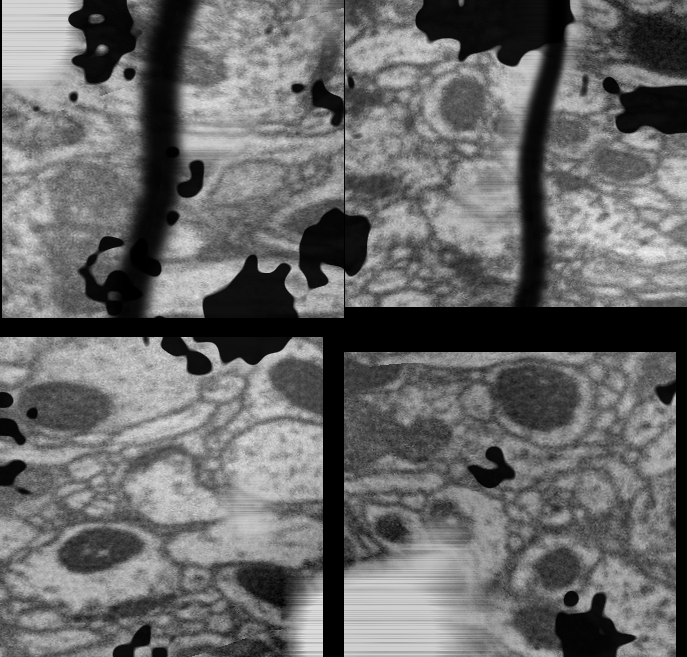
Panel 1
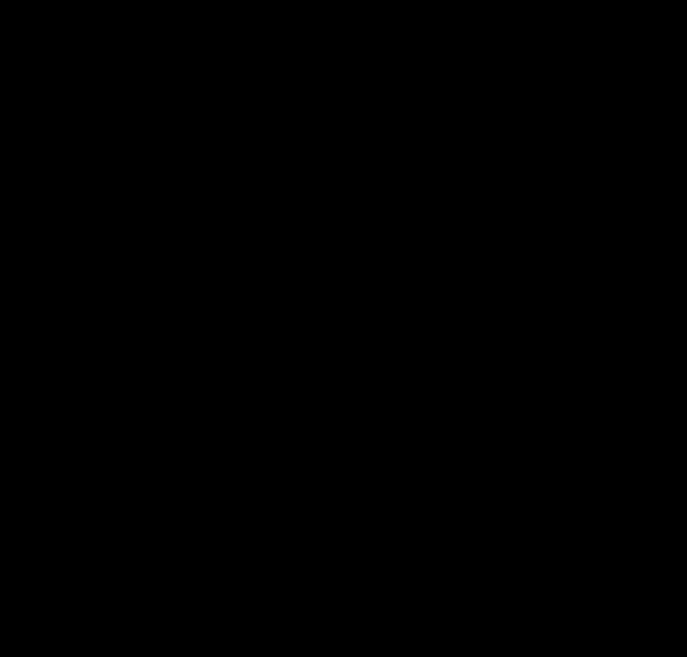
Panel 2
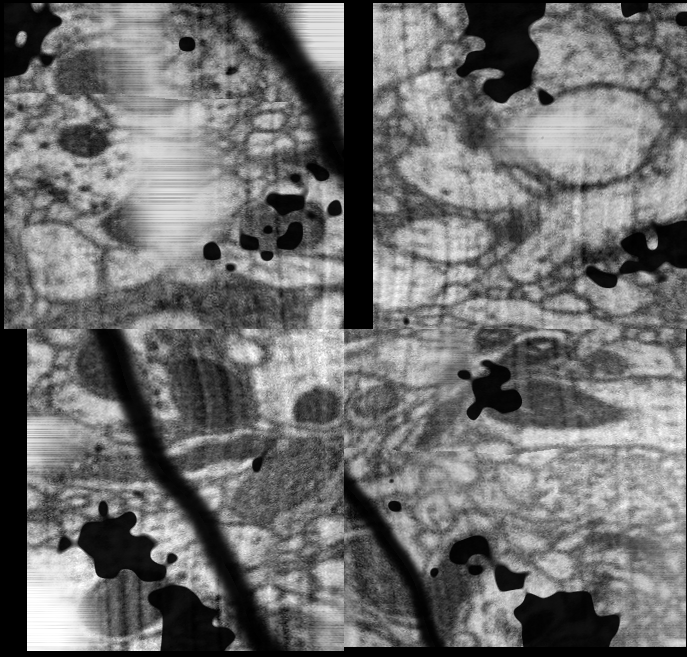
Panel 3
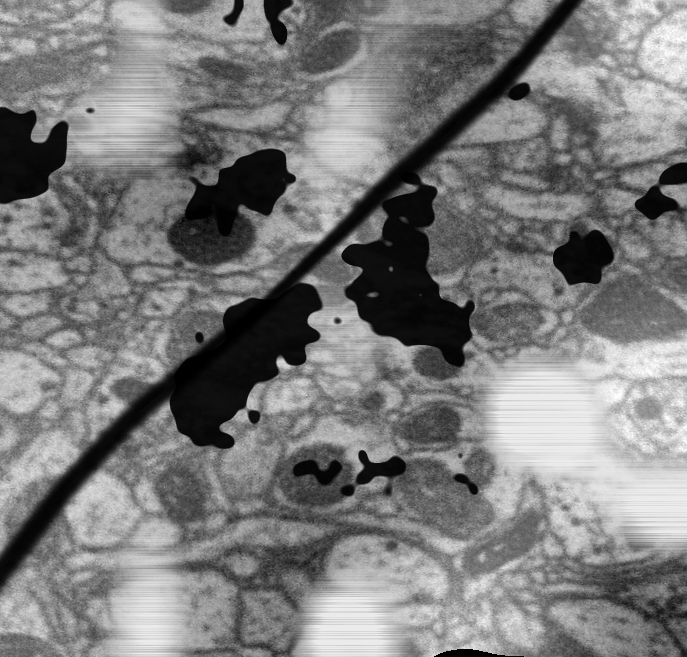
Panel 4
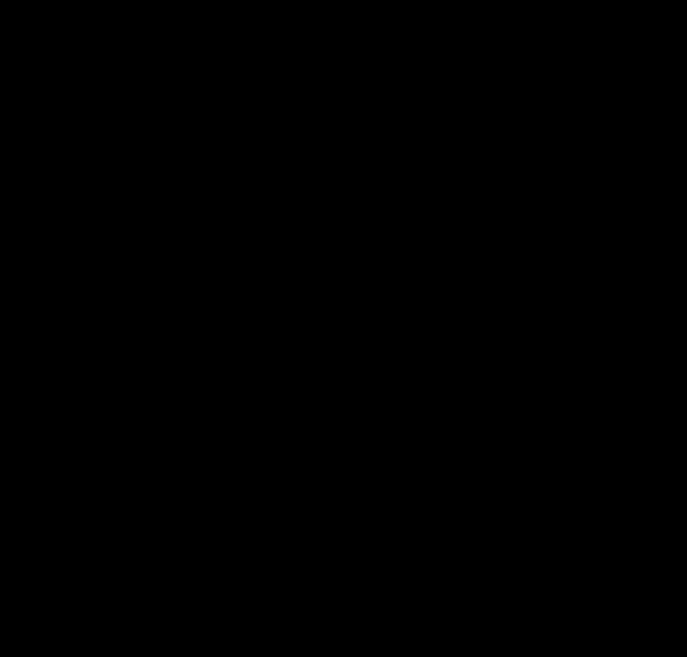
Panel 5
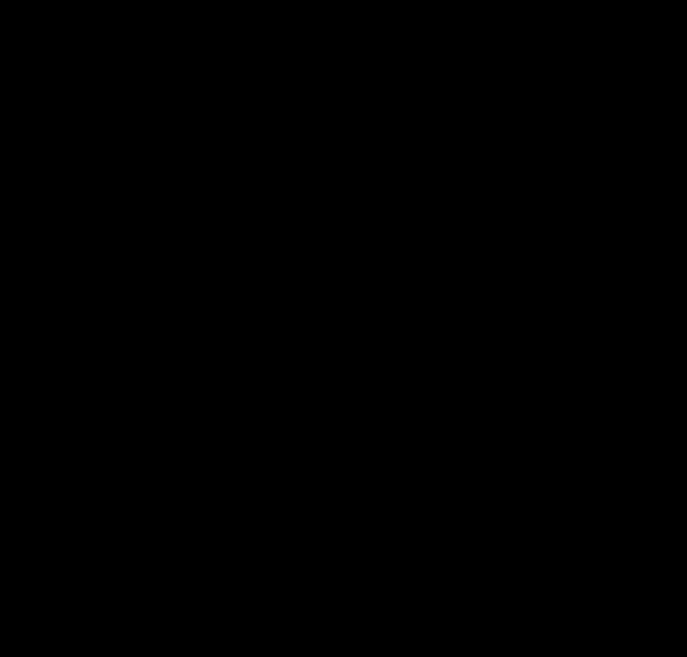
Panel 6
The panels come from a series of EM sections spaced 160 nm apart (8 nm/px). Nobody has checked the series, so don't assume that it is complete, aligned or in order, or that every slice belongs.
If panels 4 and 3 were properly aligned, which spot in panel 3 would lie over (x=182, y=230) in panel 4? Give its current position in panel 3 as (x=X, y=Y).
(x=95, y=601)

